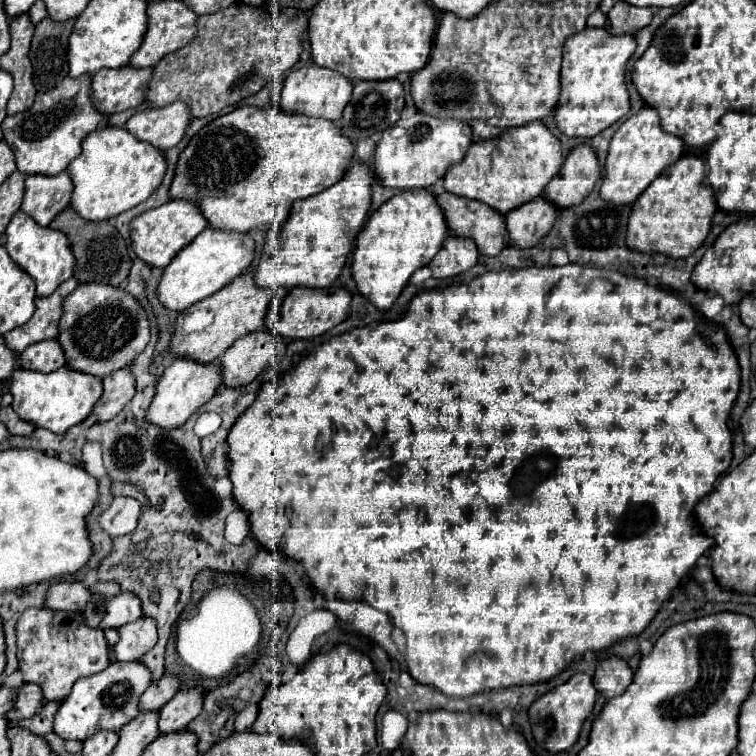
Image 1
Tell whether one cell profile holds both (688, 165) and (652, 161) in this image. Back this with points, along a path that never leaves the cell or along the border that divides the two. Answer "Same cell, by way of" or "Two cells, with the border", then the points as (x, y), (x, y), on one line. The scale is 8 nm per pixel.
Two cells, with the border (654, 181), (655, 178), (658, 178), (669, 166), (675, 165), (675, 162), (678, 162), (679, 158), (682, 158), (682, 155), (686, 153)

